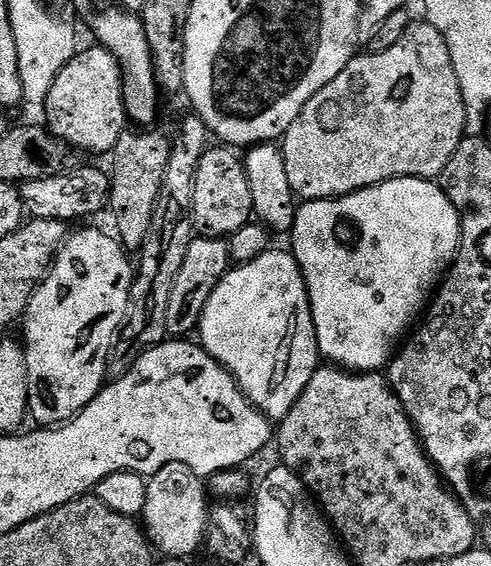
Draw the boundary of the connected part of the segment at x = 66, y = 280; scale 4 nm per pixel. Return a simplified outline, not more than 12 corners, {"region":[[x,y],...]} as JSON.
{"region":[[109,233],[61,244],[22,318],[28,412],[100,394],[134,280]]}

